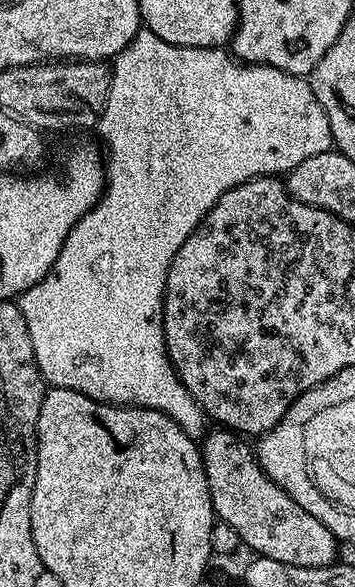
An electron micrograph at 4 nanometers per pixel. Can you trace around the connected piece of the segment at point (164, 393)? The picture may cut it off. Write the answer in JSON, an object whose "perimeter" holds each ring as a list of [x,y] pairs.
{"perimeter":[[[147,29],[140,30],[134,41],[130,41],[130,45],[126,45],[126,49],[122,49],[122,53],[111,60],[110,74],[112,84],[108,90],[108,100],[98,120],[100,135],[108,142],[104,193],[100,200],[77,221],[74,229],[70,229],[46,277],[42,277],[42,281],[35,287],[26,289],[18,296],[18,306],[22,317],[26,317],[26,329],[30,329],[30,345],[34,345],[36,364],[49,388],[74,389],[94,401],[114,403],[117,407],[145,407],[161,411],[166,413],[166,417],[174,420],[187,435],[200,437],[206,431],[204,408],[188,392],[186,385],[182,385],[170,361],[164,340],[164,286],[170,265],[178,249],[182,249],[186,237],[194,233],[196,226],[204,220],[206,213],[210,213],[210,209],[218,201],[218,197],[222,197],[222,193],[263,175],[283,176],[298,165],[302,165],[306,157],[314,157],[318,153],[329,150],[333,146],[330,121],[322,105],[318,105],[318,97],[314,97],[314,89],[307,78],[268,67],[265,63],[242,63],[227,50],[218,47],[170,45],[162,41],[162,37]]]}

